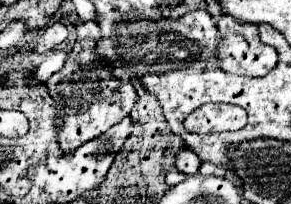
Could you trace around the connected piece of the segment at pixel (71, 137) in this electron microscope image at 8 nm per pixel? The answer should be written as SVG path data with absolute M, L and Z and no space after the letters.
M97 22L77 24L77 34L79 40L69 52L65 66L47 80L49 94L55 100L55 106L59 108L59 118L63 118L63 126L57 136L59 148L63 152L73 152L85 142L107 132L113 124L129 116L133 104L137 102L137 92L133 84L115 80L111 68L103 60L101 62L97 60L95 56L95 44L99 40Z

